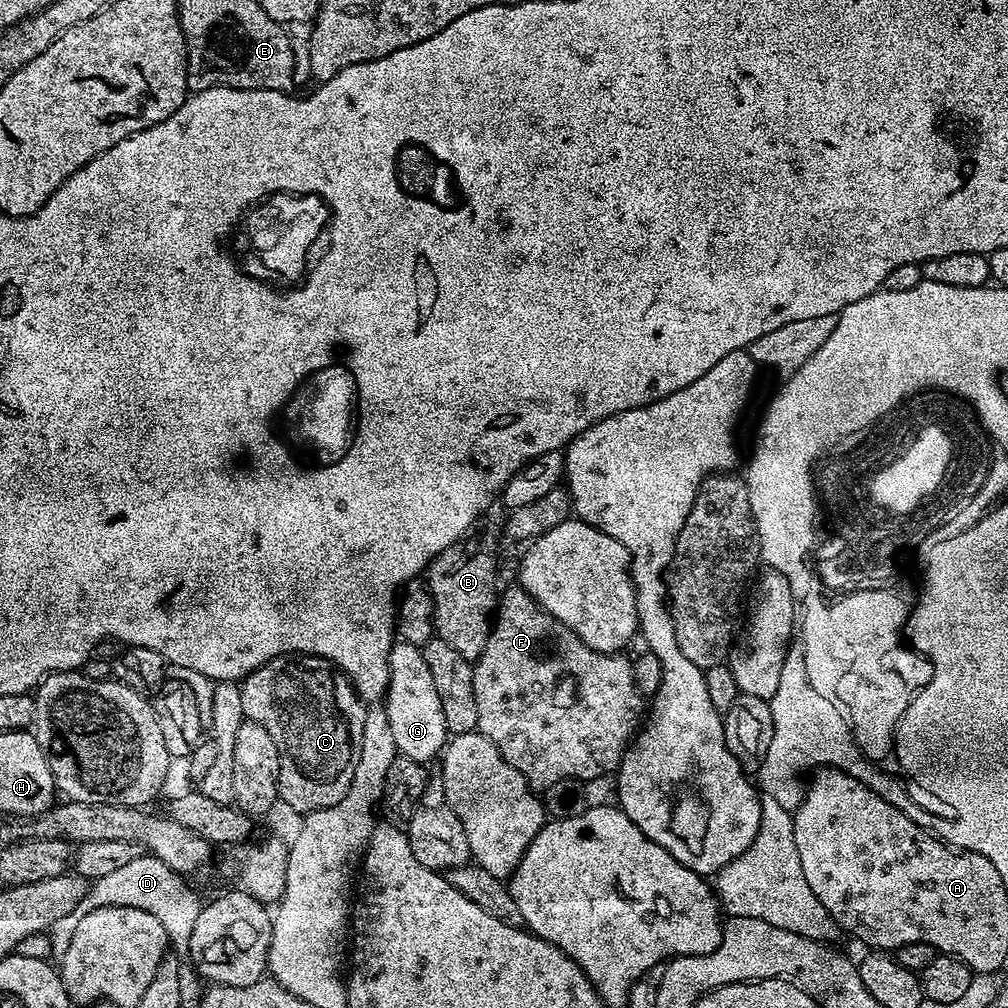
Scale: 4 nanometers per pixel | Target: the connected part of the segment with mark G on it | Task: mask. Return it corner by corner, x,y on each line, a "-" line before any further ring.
403,642
393,643
388,665
388,693
384,696
382,707
388,715
390,731
394,733
394,746
399,755
427,765
428,760
435,761
443,753
444,745
450,739
446,718
442,714
442,702
438,699
438,689
430,675
430,666
426,666
421,645

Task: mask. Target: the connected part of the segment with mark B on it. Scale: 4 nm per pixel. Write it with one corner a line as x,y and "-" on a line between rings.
483,524
479,525
481,536
469,535
454,546
442,550
442,554
435,556
426,569
426,583
434,602
432,621
436,627
435,635
442,642
447,642
453,650
458,650
458,654
462,654
462,658
473,662
482,654
482,650
486,650
486,638
490,638
492,621
498,603
496,556
492,553
496,548
496,536
492,533
490,525

